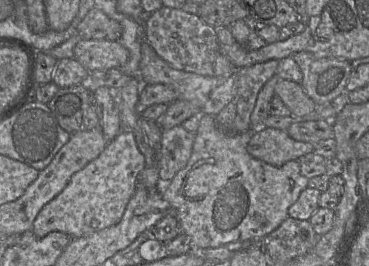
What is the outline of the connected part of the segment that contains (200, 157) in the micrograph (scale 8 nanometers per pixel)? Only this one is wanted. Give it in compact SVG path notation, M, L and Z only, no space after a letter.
M201 114L199 121L186 166L171 181L163 182L164 200L176 211L181 232L189 236L193 249L205 250L236 241L260 241L289 217L288 209L309 186L308 178L301 173L297 160L276 167L252 157L246 149L252 131L229 134L217 125L214 116L208 114Z

